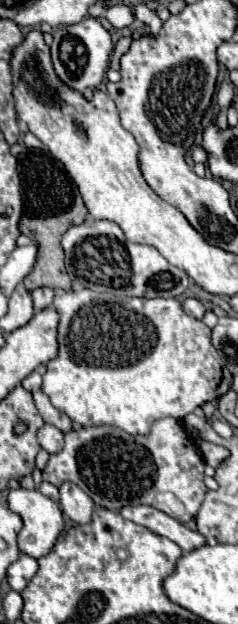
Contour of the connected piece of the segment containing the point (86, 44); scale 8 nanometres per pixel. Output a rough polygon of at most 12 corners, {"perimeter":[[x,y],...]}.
{"perimeter":[[94,18],[54,30],[56,76],[92,100],[114,50]]}

